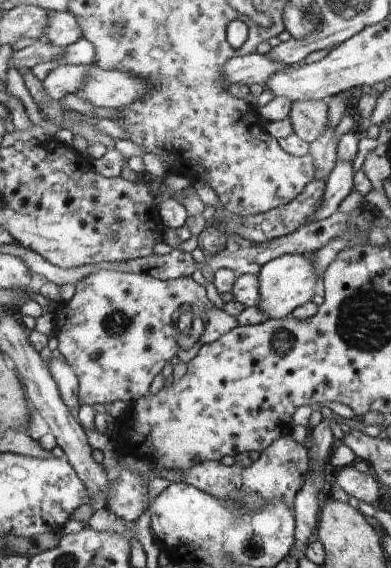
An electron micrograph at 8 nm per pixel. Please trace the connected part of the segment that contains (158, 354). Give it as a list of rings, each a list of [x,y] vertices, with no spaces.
[[[101,269],[86,276],[75,285],[75,293],[70,301],[60,302],[55,310],[58,349],[74,368],[80,378],[80,404],[111,404],[122,400],[129,406],[149,394],[153,380],[163,372],[171,358],[179,352],[177,342],[176,314],[190,311],[209,302],[205,285],[199,285],[191,277],[181,277],[164,281],[148,272],[123,273],[111,269]]]

